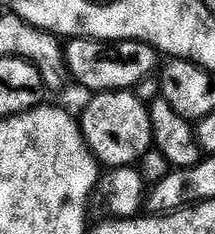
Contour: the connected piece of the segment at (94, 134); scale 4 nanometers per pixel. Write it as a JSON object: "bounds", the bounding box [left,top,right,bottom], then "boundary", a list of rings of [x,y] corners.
{"bounds":[81,91,152,169],"boundary":[[[134,91],[96,92],[90,97],[87,109],[81,115],[83,140],[96,161],[104,169],[130,168],[138,165],[138,160],[152,151],[151,120],[148,105],[135,97]]]}

